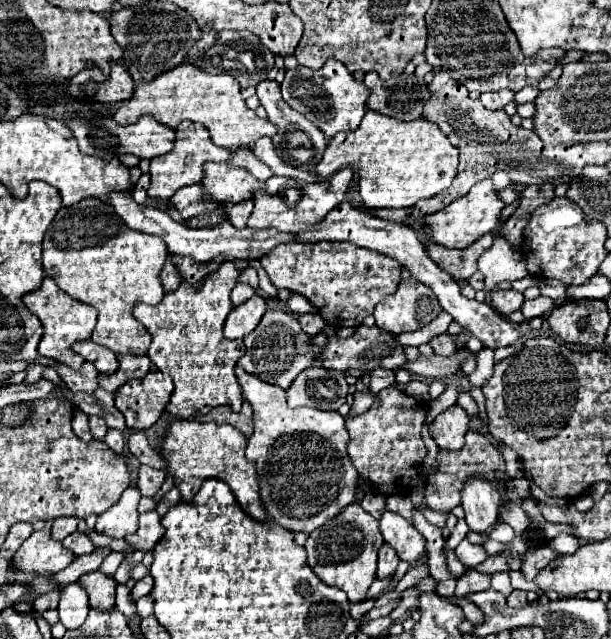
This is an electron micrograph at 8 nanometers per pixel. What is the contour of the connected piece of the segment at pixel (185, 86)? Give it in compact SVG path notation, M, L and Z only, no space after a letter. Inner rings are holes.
M178 64L170 72L156 76L152 82L140 82L134 86L134 96L120 102L120 110L114 112L114 120L120 126L134 124L142 114L150 114L162 124L176 128L180 120L192 120L210 132L216 146L236 148L254 144L262 136L274 136L276 128L268 120L260 120L252 110L246 108L240 94L240 84L230 74L212 76L194 64Z

